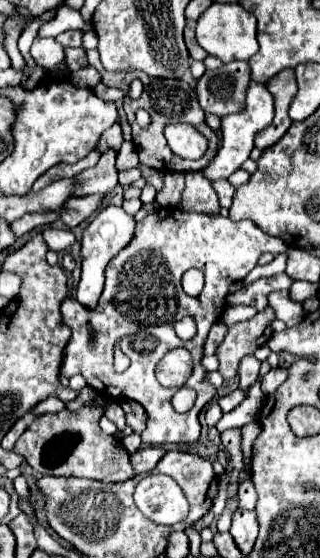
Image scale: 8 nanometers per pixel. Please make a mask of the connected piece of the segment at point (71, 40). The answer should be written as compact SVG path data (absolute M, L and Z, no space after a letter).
M68 30L56 37L56 41L63 47L81 47L82 46L82 35L79 30Z

